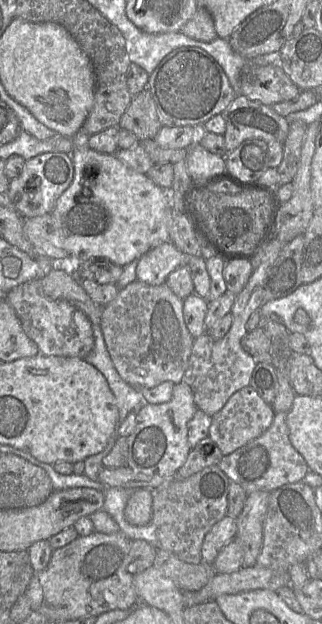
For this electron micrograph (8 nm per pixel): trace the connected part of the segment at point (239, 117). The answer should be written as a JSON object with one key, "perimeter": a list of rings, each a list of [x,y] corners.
{"perimeter":[[[237,95],[221,115],[226,124],[223,137],[227,152],[248,139],[284,143],[288,135],[289,122],[285,117],[275,113],[270,106],[251,101],[244,95]]]}

